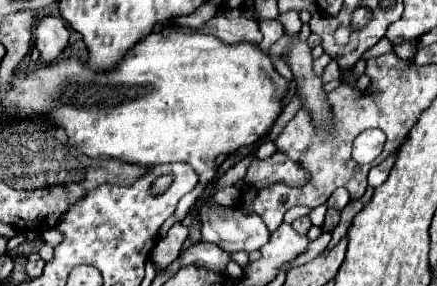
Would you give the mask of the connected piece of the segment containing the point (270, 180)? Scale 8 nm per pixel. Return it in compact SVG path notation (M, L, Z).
M276 151L264 161L254 159L246 171L246 181L256 189L264 189L274 183L302 187L310 181L310 173L300 163L294 163L284 153Z

